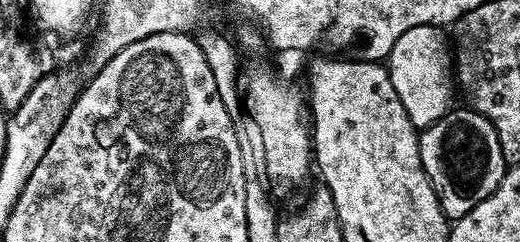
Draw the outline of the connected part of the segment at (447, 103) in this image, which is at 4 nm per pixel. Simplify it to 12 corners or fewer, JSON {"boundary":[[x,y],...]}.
{"boundary":[[409,28],[385,65],[409,120],[431,126],[457,94],[453,46]]}

